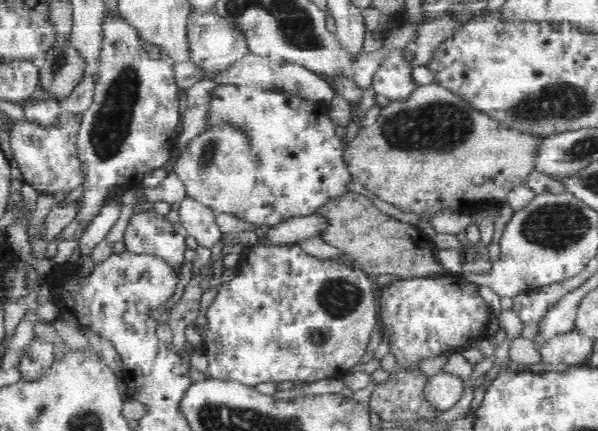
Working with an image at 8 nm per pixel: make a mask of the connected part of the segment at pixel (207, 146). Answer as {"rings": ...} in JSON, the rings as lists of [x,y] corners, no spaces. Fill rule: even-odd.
{"rings":[[[222,124],[221,126],[216,126],[214,130],[209,130],[209,128],[206,128],[206,132],[204,134],[200,134],[198,138],[194,138],[190,144],[188,144],[188,148],[182,152],[182,156],[178,158],[178,162],[176,163],[175,173],[177,174],[177,177],[184,183],[184,186],[186,187],[188,195],[192,197],[196,202],[200,202],[201,204],[204,204],[206,207],[212,209],[216,213],[226,213],[228,215],[234,216],[236,214],[236,210],[240,208],[240,204],[244,202],[244,199],[247,199],[249,197],[249,192],[251,191],[251,186],[255,182],[255,168],[257,167],[257,160],[256,164],[254,164],[254,158],[253,154],[246,154],[246,138],[242,138],[242,133],[239,132],[239,130],[235,130],[235,128],[231,128],[231,126],[227,126],[227,124]]]}

